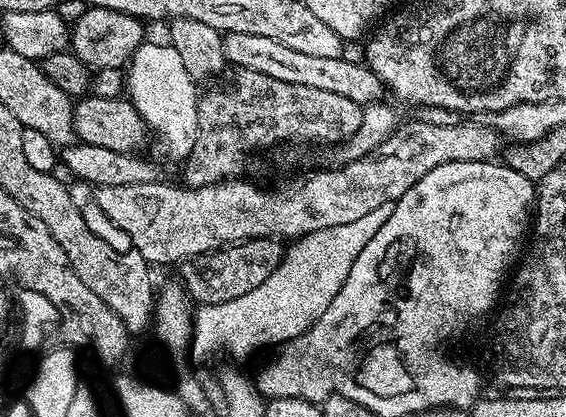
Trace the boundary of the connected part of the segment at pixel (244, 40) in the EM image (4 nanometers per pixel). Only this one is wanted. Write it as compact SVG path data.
M243 32L226 33L223 41L225 58L230 67L263 72L287 84L307 84L307 88L323 88L323 92L335 92L339 96L347 96L347 100L355 100L362 104L377 104L382 101L381 81L368 65L330 57L307 56L306 53L287 48L287 45L281 44L279 40L267 39L266 36L245 35Z

